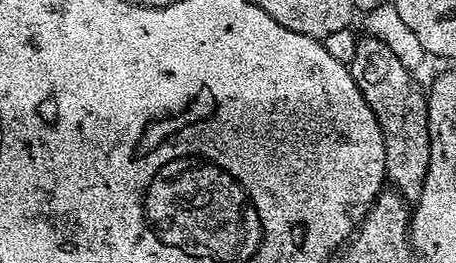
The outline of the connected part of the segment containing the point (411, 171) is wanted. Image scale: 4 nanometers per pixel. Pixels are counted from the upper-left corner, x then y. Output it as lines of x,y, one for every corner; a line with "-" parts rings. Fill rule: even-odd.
361,36
357,39
355,60
347,63
351,76
363,92
363,100
375,112
379,128
383,132
385,176
388,185
406,202
415,204
423,192
423,180
427,180
427,164
431,160
431,136
429,135
429,100
423,86
413,79
414,71
383,44
383,40

